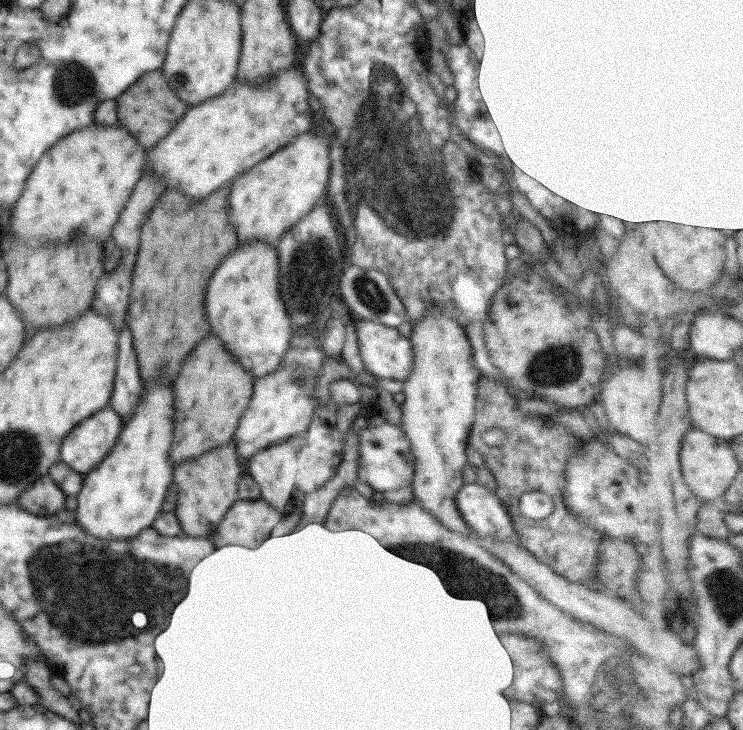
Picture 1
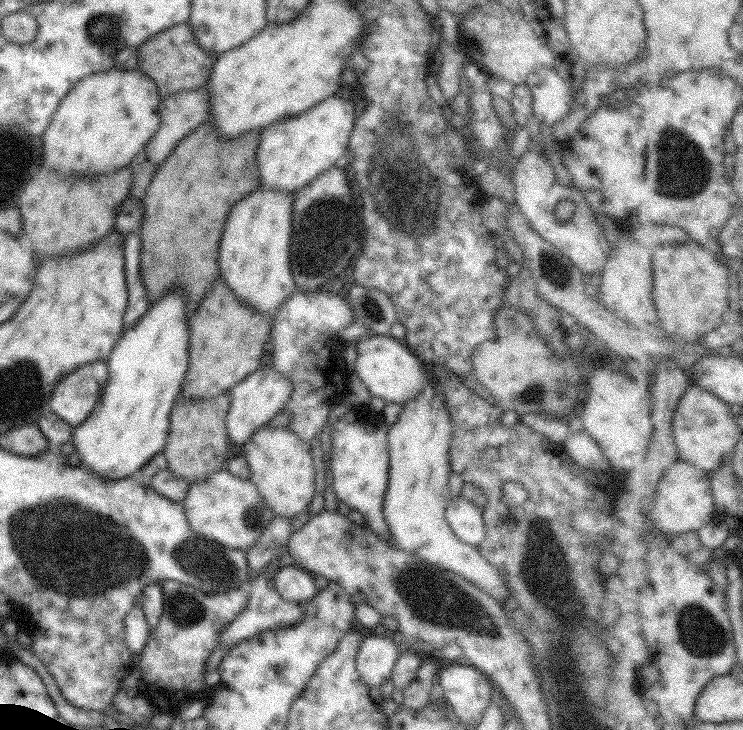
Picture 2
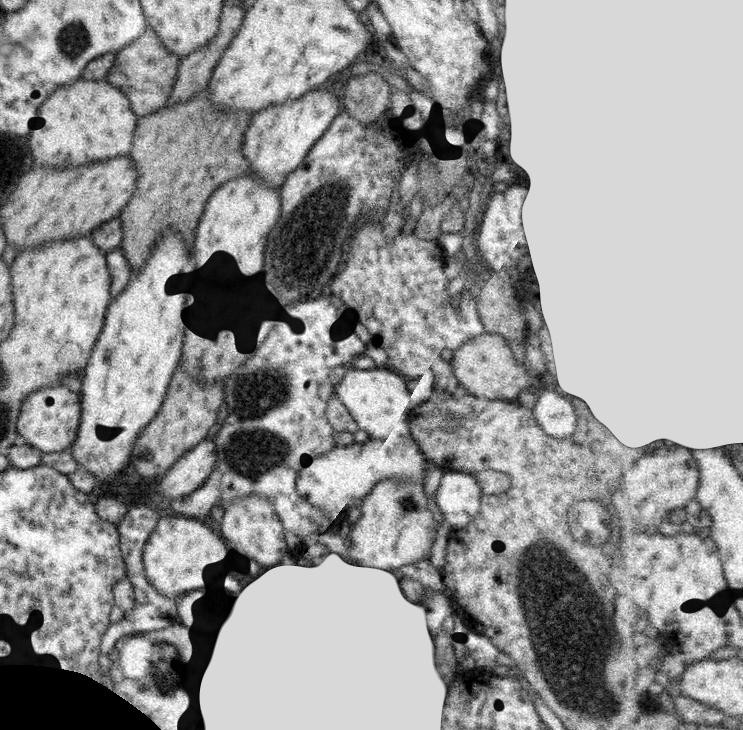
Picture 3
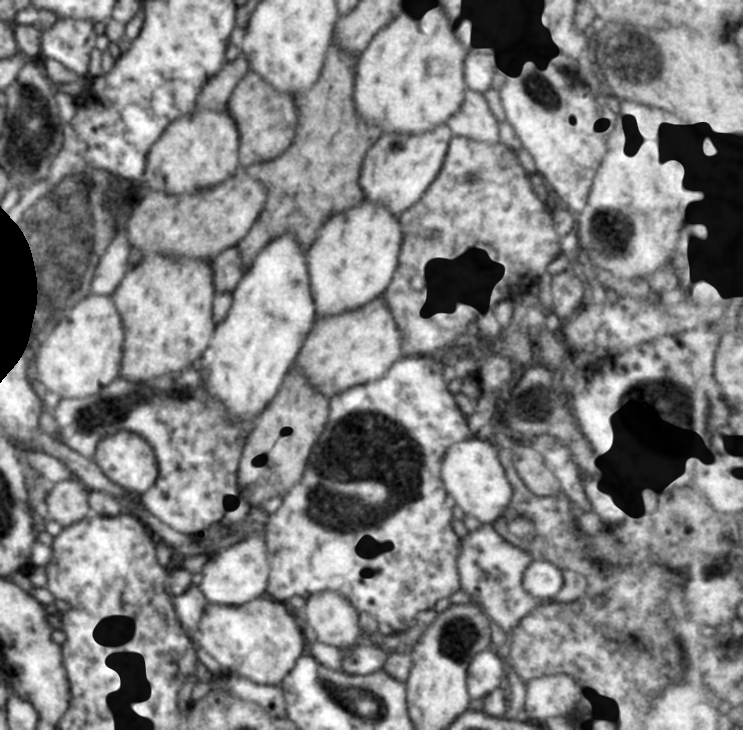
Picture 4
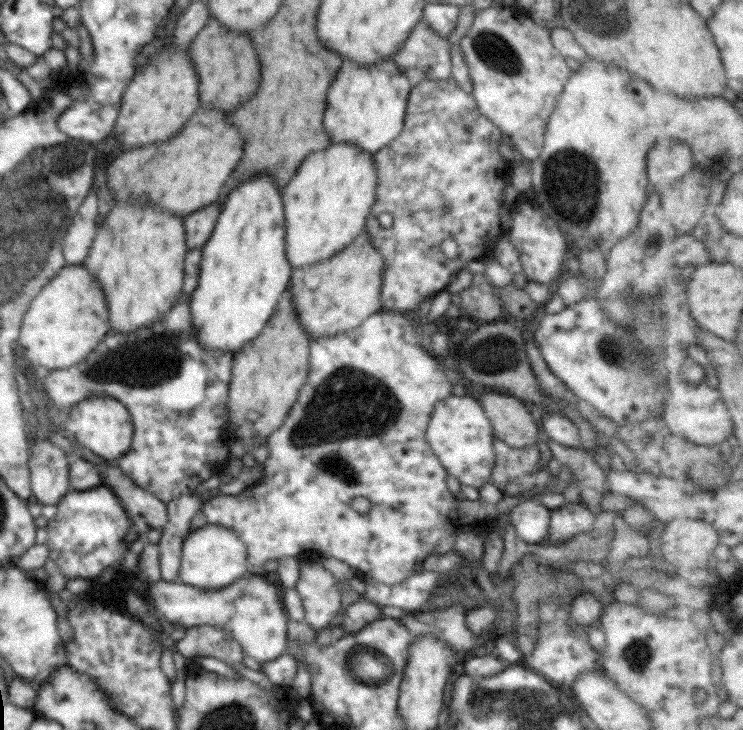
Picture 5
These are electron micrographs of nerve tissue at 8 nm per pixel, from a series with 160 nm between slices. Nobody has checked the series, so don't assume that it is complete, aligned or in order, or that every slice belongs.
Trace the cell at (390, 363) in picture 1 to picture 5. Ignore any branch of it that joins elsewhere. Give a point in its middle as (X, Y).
(458, 432)

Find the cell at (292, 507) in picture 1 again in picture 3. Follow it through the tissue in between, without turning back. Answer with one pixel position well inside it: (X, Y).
(183, 554)

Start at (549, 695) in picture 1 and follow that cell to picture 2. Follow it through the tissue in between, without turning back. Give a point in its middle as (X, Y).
(468, 691)

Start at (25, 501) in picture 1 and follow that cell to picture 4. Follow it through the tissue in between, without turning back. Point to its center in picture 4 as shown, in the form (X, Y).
(68, 502)

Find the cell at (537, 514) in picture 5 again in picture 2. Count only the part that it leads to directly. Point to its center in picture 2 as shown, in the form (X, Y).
(465, 520)

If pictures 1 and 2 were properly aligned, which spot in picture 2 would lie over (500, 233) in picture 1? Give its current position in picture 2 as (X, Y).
(499, 250)

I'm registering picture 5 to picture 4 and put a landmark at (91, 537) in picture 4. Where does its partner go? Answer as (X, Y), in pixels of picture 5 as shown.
(74, 515)

